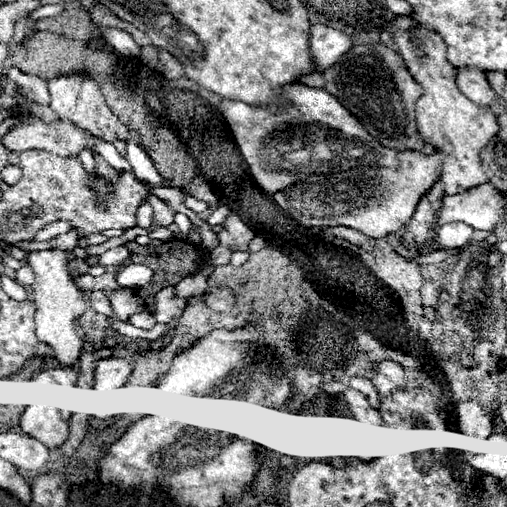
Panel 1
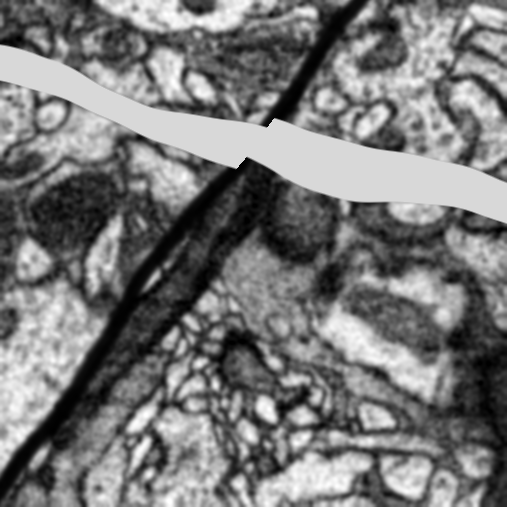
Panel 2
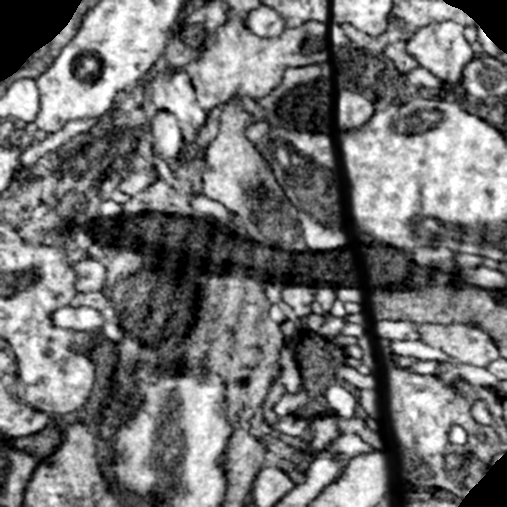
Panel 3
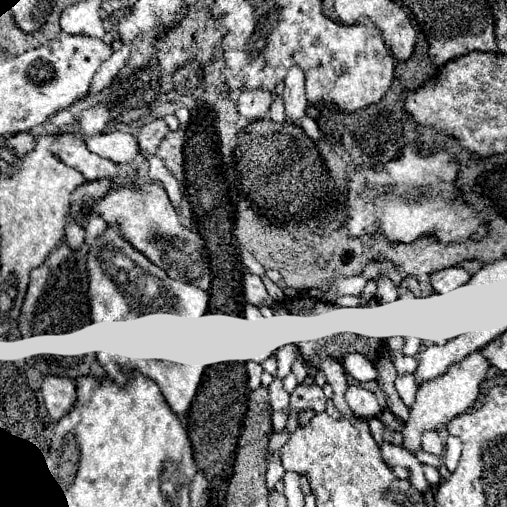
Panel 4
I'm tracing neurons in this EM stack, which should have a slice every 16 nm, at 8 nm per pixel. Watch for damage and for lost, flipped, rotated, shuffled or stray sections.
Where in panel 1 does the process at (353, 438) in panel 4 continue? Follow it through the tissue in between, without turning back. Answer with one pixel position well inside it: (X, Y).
(50, 188)

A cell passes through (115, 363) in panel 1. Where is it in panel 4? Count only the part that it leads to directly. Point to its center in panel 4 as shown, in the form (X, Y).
(447, 281)

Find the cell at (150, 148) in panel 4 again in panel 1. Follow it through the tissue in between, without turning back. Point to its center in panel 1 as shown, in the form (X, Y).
(429, 294)

